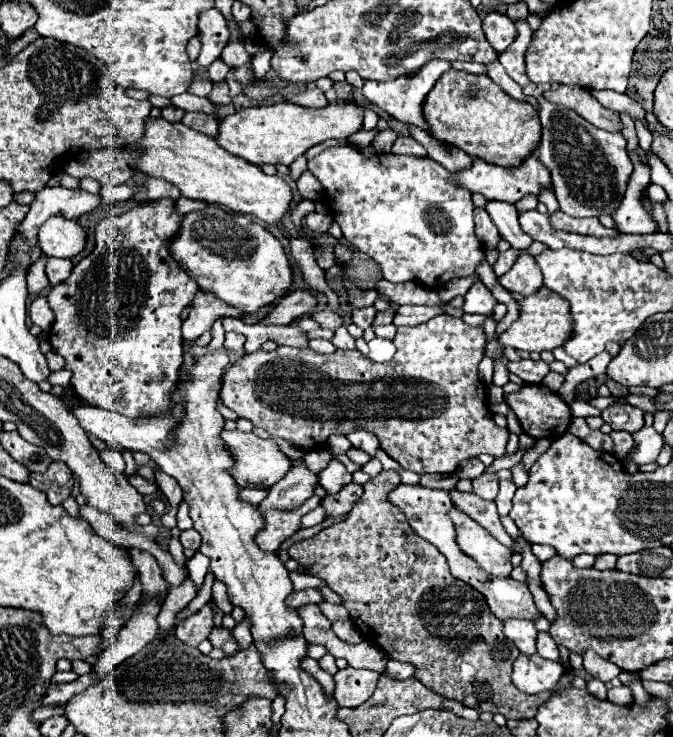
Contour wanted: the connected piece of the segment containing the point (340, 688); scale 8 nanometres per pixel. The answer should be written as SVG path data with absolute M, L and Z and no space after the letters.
M352 666L338 670L334 674L336 702L340 706L348 706L348 708L364 704L372 696L372 690L376 688L378 678L380 678L380 674L374 670L356 670Z

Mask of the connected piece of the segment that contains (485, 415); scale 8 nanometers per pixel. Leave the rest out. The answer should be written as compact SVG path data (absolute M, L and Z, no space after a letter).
M440 314L418 326L400 326L394 338L396 354L384 364L372 362L358 350L336 350L326 356L310 348L290 346L278 346L272 352L256 350L228 366L220 396L240 418L248 418L272 438L284 438L298 448L314 450L334 434L348 436L350 432L366 430L378 436L382 450L404 470L418 474L452 474L468 458L480 454L496 458L506 452L508 430L494 424L486 408L486 388L478 376L484 338L484 330L466 326L462 318Z

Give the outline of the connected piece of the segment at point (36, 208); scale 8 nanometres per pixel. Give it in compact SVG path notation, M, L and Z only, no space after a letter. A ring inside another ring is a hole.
M46 186L44 190L36 192L34 202L30 204L30 212L26 214L24 222L18 228L18 232L24 234L32 244L32 252L30 252L32 260L38 260L42 254L36 246L36 234L40 224L44 224L50 216L56 216L56 214L64 214L66 218L76 220L78 216L94 210L100 202L102 202L102 196L90 194L82 188L68 190L62 186L54 186L54 188Z

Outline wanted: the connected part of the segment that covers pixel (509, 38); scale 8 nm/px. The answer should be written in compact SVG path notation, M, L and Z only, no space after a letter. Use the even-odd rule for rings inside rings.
M496 10L486 14L486 18L482 20L482 28L484 28L486 40L492 44L496 52L504 52L516 38L514 22L508 18L508 14L502 14Z

